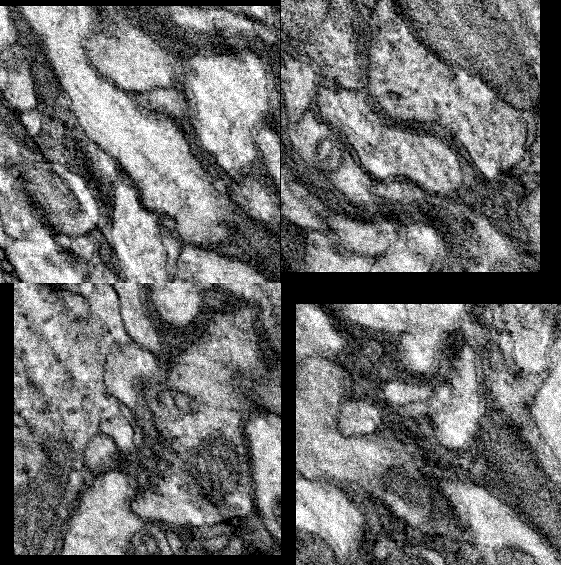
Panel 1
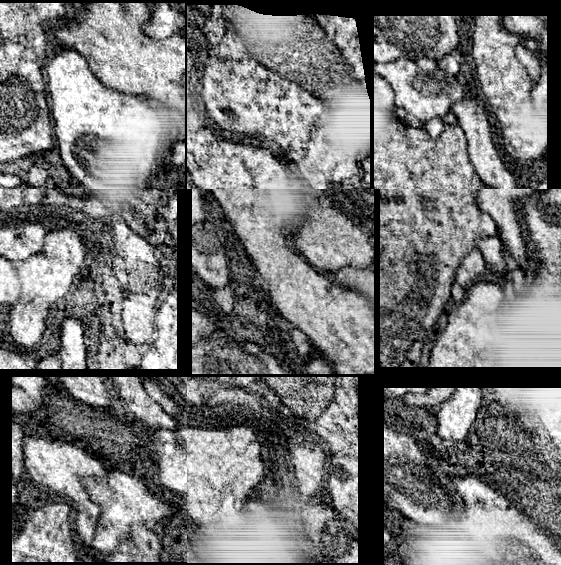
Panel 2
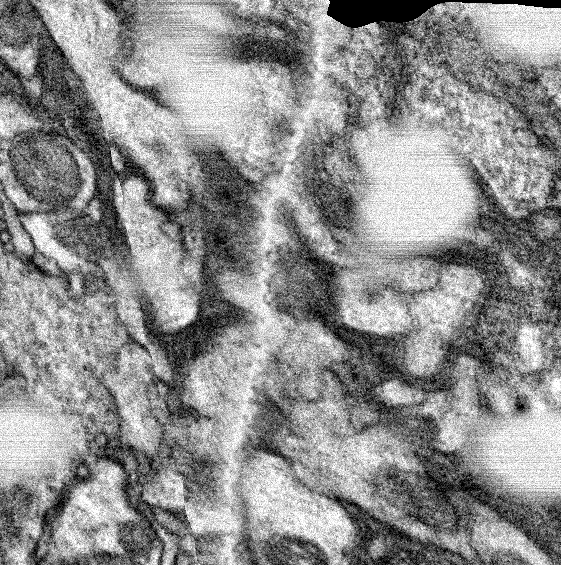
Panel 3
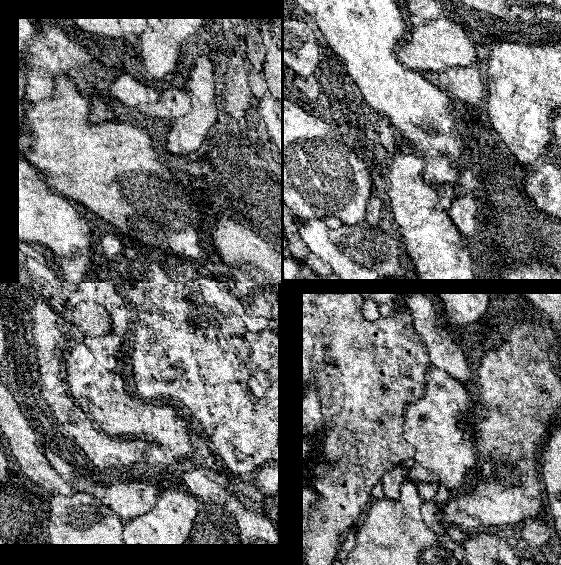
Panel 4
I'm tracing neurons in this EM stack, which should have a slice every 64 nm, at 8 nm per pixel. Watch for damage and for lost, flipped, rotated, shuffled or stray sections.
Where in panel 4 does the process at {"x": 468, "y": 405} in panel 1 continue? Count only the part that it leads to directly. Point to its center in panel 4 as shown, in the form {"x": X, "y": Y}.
{"x": 185, "y": 135}

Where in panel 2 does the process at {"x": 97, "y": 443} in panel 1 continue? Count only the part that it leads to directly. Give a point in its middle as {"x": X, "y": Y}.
{"x": 472, "y": 266}

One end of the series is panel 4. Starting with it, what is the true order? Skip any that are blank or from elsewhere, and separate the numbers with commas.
4, 3, 2, 1

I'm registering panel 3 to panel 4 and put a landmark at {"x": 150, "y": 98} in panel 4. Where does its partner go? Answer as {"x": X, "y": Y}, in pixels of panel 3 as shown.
{"x": 422, "y": 399}

